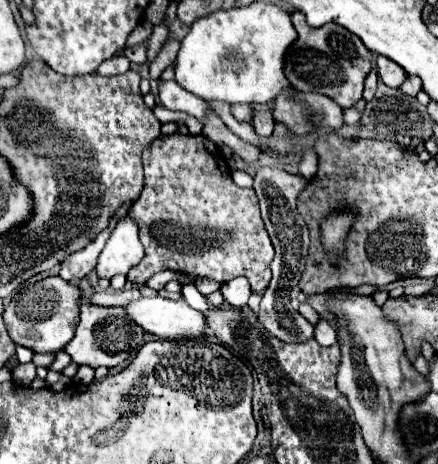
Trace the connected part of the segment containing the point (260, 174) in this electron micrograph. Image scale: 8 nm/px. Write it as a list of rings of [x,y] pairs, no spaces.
[[[260,166],[254,176],[254,190],[260,200],[260,210],[262,210],[262,220],[266,224],[268,236],[272,240],[272,246],[276,250],[276,258],[272,262],[272,282],[262,294],[260,302],[260,312],[258,318],[262,326],[278,340],[284,342],[306,342],[314,338],[314,328],[312,324],[300,316],[292,304],[290,304],[290,290],[294,282],[300,280],[304,272],[304,260],[308,254],[308,228],[302,216],[296,212],[296,196],[300,190],[308,184],[306,178],[288,174],[286,170],[278,166]]]

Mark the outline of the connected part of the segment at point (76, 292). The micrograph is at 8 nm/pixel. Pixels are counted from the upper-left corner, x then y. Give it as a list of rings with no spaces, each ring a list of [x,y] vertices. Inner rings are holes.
[[[50,276],[36,284],[26,286],[10,300],[10,304],[4,310],[4,324],[8,328],[10,338],[16,344],[26,346],[34,352],[64,350],[64,346],[74,338],[74,330],[78,326],[80,296],[82,296],[80,288],[64,282],[60,276]],[[40,314],[50,314],[50,316],[42,318]]]

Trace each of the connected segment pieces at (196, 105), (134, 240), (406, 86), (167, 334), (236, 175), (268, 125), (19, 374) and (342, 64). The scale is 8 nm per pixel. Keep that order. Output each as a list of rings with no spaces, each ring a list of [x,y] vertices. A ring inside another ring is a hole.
[[[160,80],[158,98],[160,98],[160,104],[166,106],[168,110],[184,110],[184,112],[196,116],[200,122],[204,120],[204,112],[208,110],[208,106],[202,98],[192,96],[190,92],[180,88],[180,84],[176,84],[176,80],[168,80],[168,82]]]
[[[130,216],[120,220],[120,224],[114,228],[108,244],[104,246],[96,274],[98,278],[112,278],[118,274],[126,274],[130,268],[134,268],[144,258],[144,246],[138,238],[138,224]]]
[[[408,76],[408,78],[404,80],[404,84],[400,86],[400,90],[402,90],[404,94],[408,94],[408,96],[416,96],[416,94],[422,90],[422,80],[420,80],[418,76]]]
[[[160,296],[140,298],[128,308],[128,316],[144,328],[164,340],[184,340],[204,336],[206,320],[204,314],[190,308],[184,298],[166,300]]]
[[[234,170],[231,172],[234,183],[241,188],[252,188],[253,177],[241,170]]]
[[[272,102],[270,104],[254,104],[254,130],[262,136],[262,138],[270,138],[272,130],[274,130],[274,120],[272,120]]]
[[[32,362],[28,364],[18,364],[14,370],[12,370],[12,378],[16,384],[20,386],[28,386],[34,378],[36,378],[36,366]]]
[[[292,12],[292,24],[298,32],[298,40],[286,52],[286,76],[290,84],[300,92],[324,94],[342,108],[352,108],[362,98],[364,80],[372,70],[372,52],[360,44],[358,36],[352,36],[352,32],[338,24],[312,28],[306,24],[302,12]]]

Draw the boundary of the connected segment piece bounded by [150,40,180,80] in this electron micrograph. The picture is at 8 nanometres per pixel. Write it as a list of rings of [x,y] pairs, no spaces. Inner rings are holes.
[[[168,40],[168,42],[162,46],[160,54],[158,54],[156,60],[150,64],[150,78],[154,78],[154,80],[160,78],[160,74],[176,60],[178,48],[180,48],[180,42],[178,42],[178,40]]]

